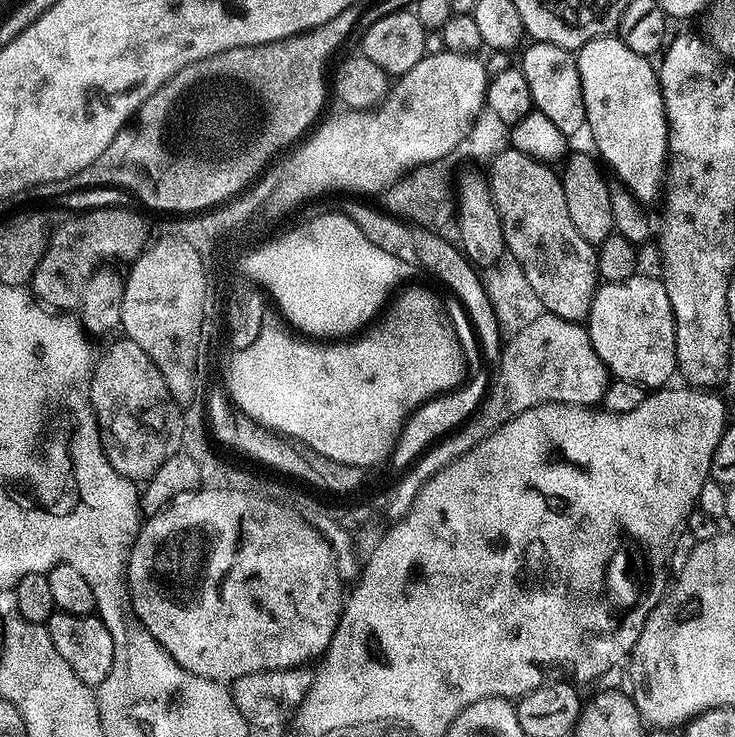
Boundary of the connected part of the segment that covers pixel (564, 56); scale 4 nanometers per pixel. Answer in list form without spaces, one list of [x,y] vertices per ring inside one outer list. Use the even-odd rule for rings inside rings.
[[[541,40],[529,45],[528,49],[523,49],[524,57],[518,61],[518,67],[526,74],[526,82],[530,85],[533,109],[550,118],[562,130],[562,134],[569,138],[575,137],[575,132],[583,133],[586,128],[586,106],[575,55],[569,49]]]

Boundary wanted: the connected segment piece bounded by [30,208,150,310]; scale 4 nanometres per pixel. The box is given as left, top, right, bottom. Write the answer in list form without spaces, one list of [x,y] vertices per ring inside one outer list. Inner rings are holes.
[[[96,208],[51,233],[48,249],[38,262],[30,281],[30,291],[52,310],[68,310],[79,305],[80,289],[96,270],[103,256],[122,256],[131,262],[150,244],[148,224],[128,208]]]

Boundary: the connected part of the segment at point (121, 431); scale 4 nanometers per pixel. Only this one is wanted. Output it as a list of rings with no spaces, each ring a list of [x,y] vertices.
[[[119,338],[104,353],[99,353],[92,370],[92,385],[90,396],[92,398],[92,409],[96,415],[96,425],[100,431],[100,441],[104,447],[106,458],[118,474],[122,474],[133,482],[147,482],[174,453],[181,451],[180,439],[184,436],[184,428],[180,425],[181,405],[170,394],[158,366],[138,346],[138,342],[127,338]]]

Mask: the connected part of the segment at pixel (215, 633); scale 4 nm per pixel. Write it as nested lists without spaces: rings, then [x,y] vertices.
[[[201,487],[194,492],[178,494],[167,508],[158,514],[147,517],[141,523],[140,532],[132,552],[128,556],[128,593],[132,596],[132,608],[136,617],[150,630],[152,637],[164,647],[190,674],[198,674],[202,678],[210,678],[221,682],[231,682],[242,678],[242,674],[255,672],[278,672],[281,668],[298,668],[307,665],[307,660],[315,661],[323,657],[330,642],[334,638],[334,630],[340,621],[340,613],[344,610],[346,584],[340,581],[340,572],[336,569],[337,553],[333,552],[323,536],[314,526],[308,525],[298,515],[285,508],[281,503],[264,496],[251,496],[247,490],[228,489],[214,490]]]

